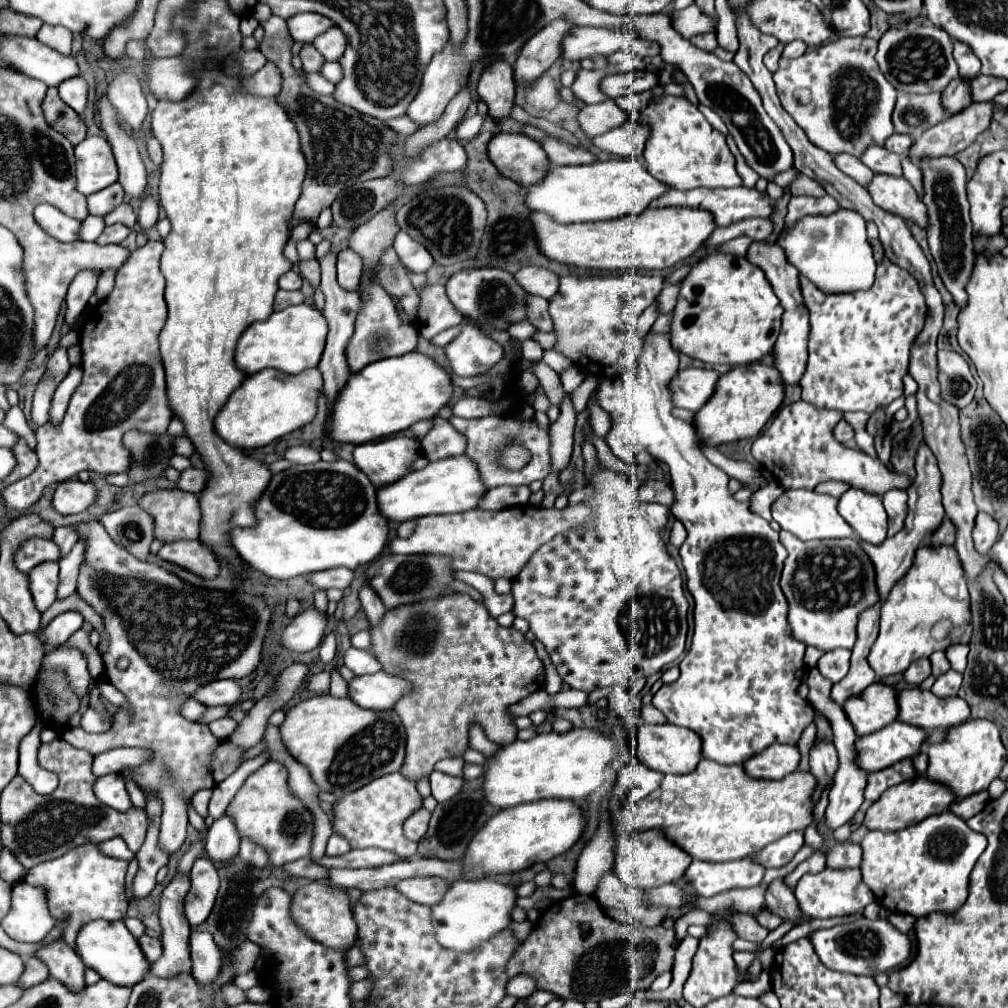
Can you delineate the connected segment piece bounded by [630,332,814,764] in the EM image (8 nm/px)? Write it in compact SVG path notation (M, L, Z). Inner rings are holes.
M648 332L642 340L640 340L640 356L638 356L638 378L636 378L636 394L634 394L634 402L632 402L632 424L638 432L638 436L642 438L642 444L646 446L646 450L656 458L656 460L662 460L670 466L670 476L672 476L672 490L674 490L674 504L672 504L672 514L684 524L688 536L684 540L684 544L680 546L680 558L682 558L682 566L684 566L684 572L686 572L686 586L690 590L690 594L694 596L694 638L692 638L692 646L690 646L690 652L684 656L684 660L680 662L680 678L672 684L664 684L656 694L654 694L654 700L652 704L668 718L670 724L674 726L684 726L684 728L690 728L692 732L696 732L700 738L702 738L702 756L708 758L708 760L714 760L714 762L720 762L720 764L742 764L744 760L752 758L754 754L762 752L764 748L768 748L770 744L774 742L780 742L780 744L798 744L804 728L814 720L814 710L810 706L808 700L800 698L798 696L798 686L802 684L804 680L804 672L806 672L806 666L804 666L804 652L806 652L806 646L802 642L794 642L790 638L790 634L786 632L786 614L788 614L788 602L780 590L780 572L782 572L782 566L784 566L784 560L786 560L786 548L780 544L778 540L778 532L774 532L768 524L768 520L764 520L762 516L754 514L752 508L750 508L750 502L738 502L734 500L734 496L730 494L728 490L728 482L730 482L730 476L726 472L722 472L718 466L714 466L712 462L708 462L708 458L702 454L700 446L698 446L698 440L696 440L696 434L694 434L694 428L690 422L684 422L684 420L678 420L672 416L672 400L670 400L670 378L676 374L678 370L678 350L672 346L670 342L670 334L654 334L654 332Z

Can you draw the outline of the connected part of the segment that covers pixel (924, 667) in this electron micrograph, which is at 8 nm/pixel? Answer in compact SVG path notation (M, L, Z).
M920 658L920 660L914 660L914 662L908 666L908 670L904 672L904 680L906 680L908 684L912 684L912 686L918 686L918 684L922 684L930 674L932 674L932 664L930 664L930 660L928 660L928 658Z

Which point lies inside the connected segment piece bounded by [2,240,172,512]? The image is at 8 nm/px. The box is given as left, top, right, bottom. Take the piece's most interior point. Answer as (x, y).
(119, 342)

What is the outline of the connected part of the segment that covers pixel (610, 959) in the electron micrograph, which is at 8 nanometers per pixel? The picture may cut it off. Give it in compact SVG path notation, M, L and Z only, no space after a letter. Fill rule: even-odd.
M570 894L564 900L552 902L532 926L530 936L510 958L508 978L528 972L536 978L538 990L548 990L560 998L578 1002L600 1002L608 996L624 992L648 990L650 984L674 966L674 928L648 926L634 928L612 920L598 908L598 900L590 894Z

